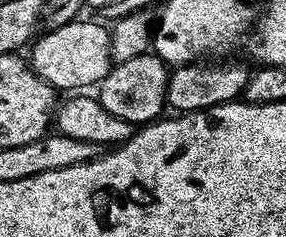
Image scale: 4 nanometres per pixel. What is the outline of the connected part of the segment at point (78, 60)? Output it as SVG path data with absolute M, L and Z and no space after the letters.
M78 18L58 28L49 28L44 34L32 41L33 56L31 67L39 78L43 78L54 90L89 90L100 85L111 67L109 55L110 29L104 23L96 24L93 20Z

